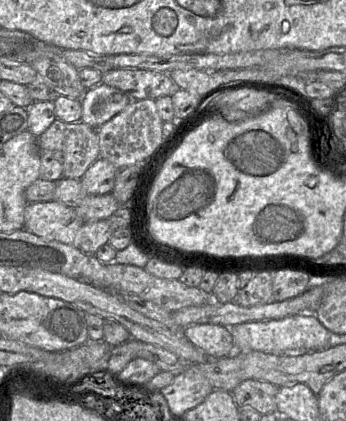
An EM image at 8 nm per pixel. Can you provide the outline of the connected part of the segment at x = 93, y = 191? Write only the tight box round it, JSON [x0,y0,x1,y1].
[80,158,118,195]

